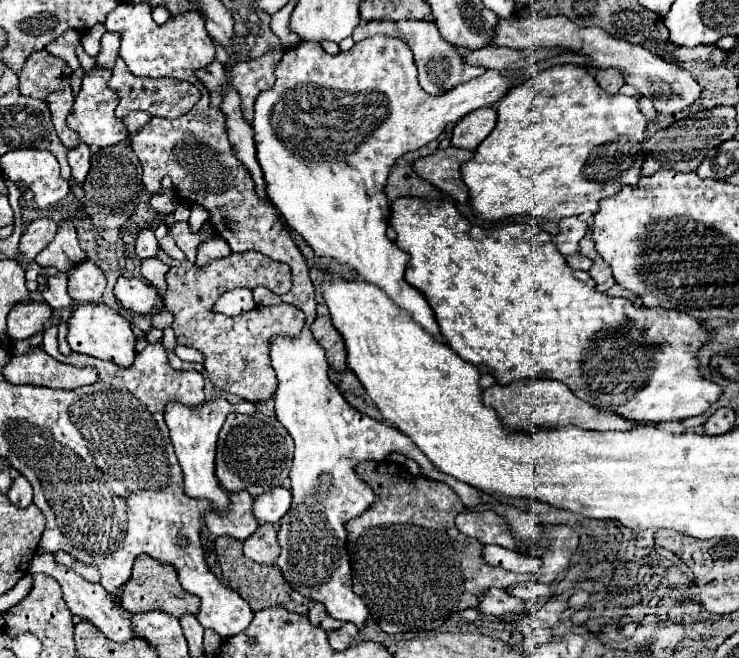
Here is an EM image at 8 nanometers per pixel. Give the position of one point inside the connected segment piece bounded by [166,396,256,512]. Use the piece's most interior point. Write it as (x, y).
(194, 430)

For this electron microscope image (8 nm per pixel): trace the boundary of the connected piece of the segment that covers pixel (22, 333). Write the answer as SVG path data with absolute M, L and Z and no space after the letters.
M18 302L8 314L8 336L24 340L44 332L44 324L52 318L52 308L46 302Z

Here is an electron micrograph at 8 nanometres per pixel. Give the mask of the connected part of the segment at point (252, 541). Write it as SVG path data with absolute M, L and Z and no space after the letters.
M260 524L252 536L244 540L244 554L260 564L274 564L274 558L278 558L278 540L276 540L276 528L272 524Z

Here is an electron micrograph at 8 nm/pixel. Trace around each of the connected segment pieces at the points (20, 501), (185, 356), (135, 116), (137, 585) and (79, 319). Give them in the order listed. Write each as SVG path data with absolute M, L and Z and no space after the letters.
M16 474L14 484L8 490L8 500L18 508L26 508L32 504L32 486L22 474Z
M177 345L174 352L177 354L177 356L180 356L180 359L183 361L195 363L203 363L204 361L202 354L200 354L198 350L194 350L194 348Z
M130 112L126 118L124 118L124 124L128 130L128 134L134 134L138 128L142 128L152 116L146 114L146 112Z
M138 556L134 562L132 578L122 590L122 608L132 614L150 612L150 610L164 610L164 612L180 618L186 612L196 614L200 608L200 598L182 590L182 586L178 584L178 574L174 574L172 566L166 566L162 562L154 562L152 558L146 558L146 556Z
M106 304L74 306L68 318L68 338L66 340L74 352L80 352L92 358L100 358L100 360L110 360L124 368L128 368L136 356L134 352L136 338L130 330L130 322L122 314L110 310Z

